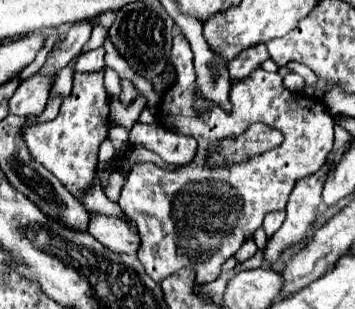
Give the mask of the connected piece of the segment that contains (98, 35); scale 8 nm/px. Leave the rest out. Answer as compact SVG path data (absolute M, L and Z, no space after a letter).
M98 23L98 25L94 27L92 37L90 37L90 41L86 43L84 51L86 51L86 49L96 49L96 47L100 47L100 45L104 43L104 39L106 39L106 37L108 37L108 29L106 29L102 23Z

